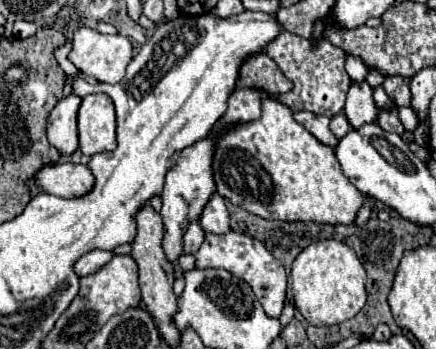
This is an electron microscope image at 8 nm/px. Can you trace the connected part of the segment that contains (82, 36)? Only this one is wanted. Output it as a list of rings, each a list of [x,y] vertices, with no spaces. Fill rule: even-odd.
[[[77,29],[73,35],[73,51],[69,61],[85,75],[103,81],[119,83],[133,57],[131,41],[123,35],[103,35],[93,29]]]

